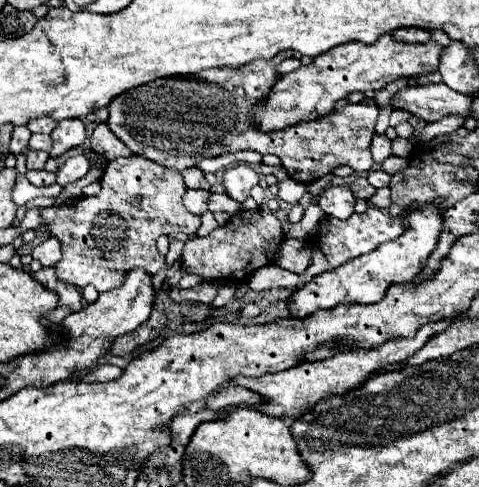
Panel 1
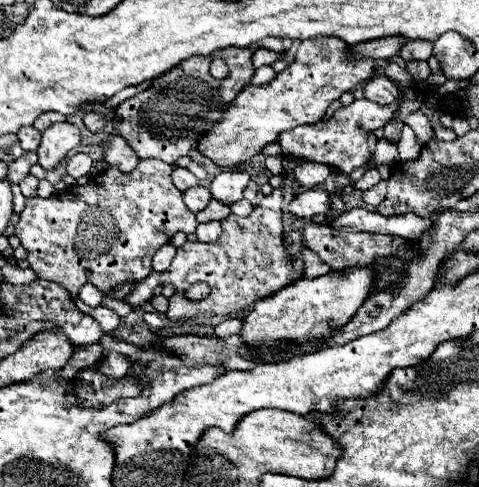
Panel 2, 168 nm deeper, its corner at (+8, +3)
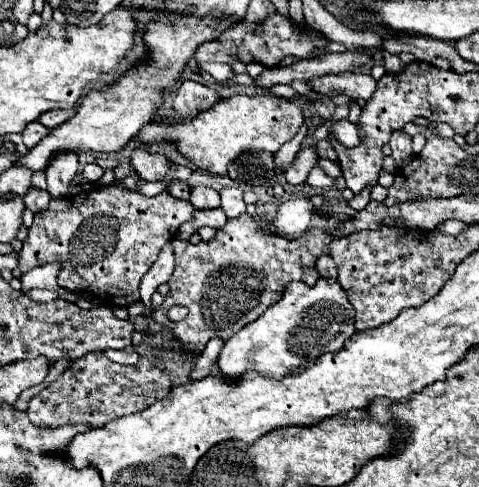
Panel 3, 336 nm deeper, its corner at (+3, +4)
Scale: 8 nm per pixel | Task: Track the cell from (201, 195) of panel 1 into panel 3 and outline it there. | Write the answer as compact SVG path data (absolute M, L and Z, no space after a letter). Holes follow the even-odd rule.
M199 184L199 186L193 186L193 188L191 188L191 198L189 198L189 202L191 202L193 208L197 208L197 210L219 208L219 194L217 194L217 190Z

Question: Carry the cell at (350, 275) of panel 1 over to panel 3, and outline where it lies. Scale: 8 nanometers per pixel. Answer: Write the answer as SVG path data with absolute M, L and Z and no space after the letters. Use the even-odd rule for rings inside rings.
M319 278L315 286L291 282L279 302L267 308L263 316L233 334L221 348L217 366L229 380L239 380L247 372L257 372L269 378L283 378L289 372L307 366L309 360L325 352L335 352L347 338L355 334L353 306L345 300L345 290L333 282Z

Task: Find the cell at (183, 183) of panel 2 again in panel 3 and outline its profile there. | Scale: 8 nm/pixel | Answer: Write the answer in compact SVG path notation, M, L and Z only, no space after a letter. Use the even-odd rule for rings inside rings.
M171 182L167 186L167 190L171 192L173 198L179 198L179 200L187 200L189 198L189 186L185 182Z

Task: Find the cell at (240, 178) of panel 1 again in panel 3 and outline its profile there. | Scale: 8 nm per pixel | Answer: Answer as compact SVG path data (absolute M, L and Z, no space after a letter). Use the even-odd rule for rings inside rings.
M223 188L221 190L221 208L225 210L227 218L237 218L245 212L243 190L241 188Z

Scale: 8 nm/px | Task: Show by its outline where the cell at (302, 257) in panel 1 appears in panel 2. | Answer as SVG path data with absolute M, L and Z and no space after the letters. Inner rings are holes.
M306 247L300 251L300 259L302 259L302 275L306 279L314 279L314 277L326 275L330 271L330 267L316 253L312 253Z

